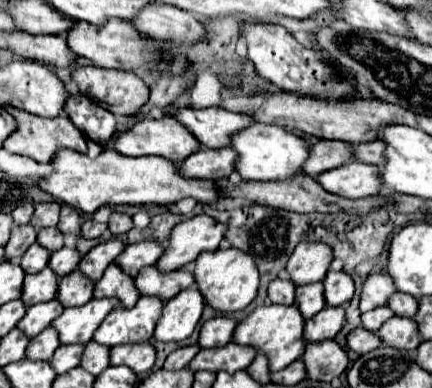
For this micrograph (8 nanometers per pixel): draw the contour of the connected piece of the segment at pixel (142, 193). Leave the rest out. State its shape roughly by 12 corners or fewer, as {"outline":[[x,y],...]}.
{"outline":[[60,150],[38,186],[94,214],[116,204],[212,204],[216,182],[162,156]]}

